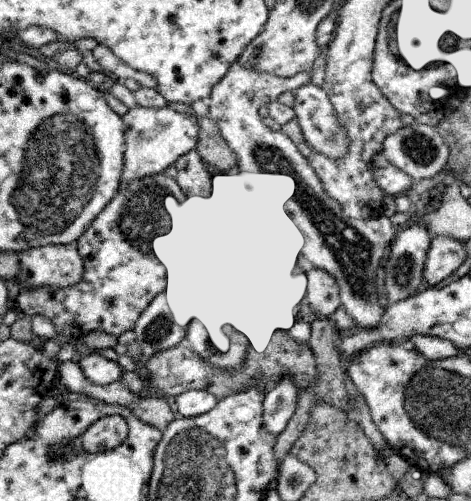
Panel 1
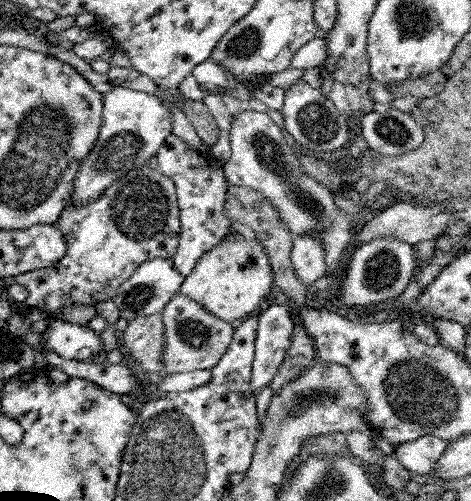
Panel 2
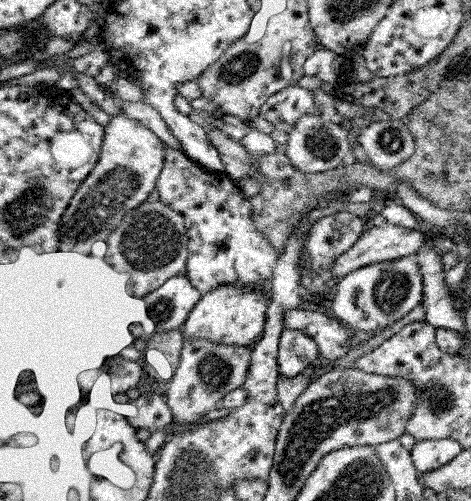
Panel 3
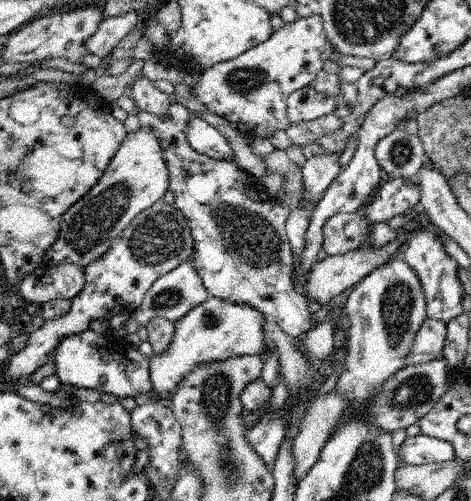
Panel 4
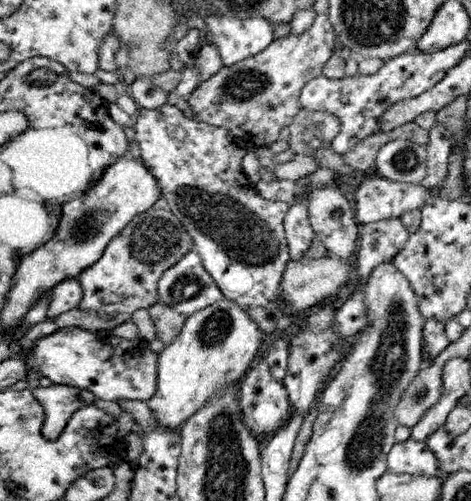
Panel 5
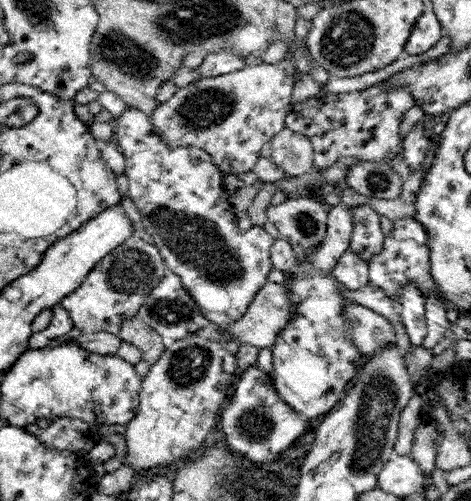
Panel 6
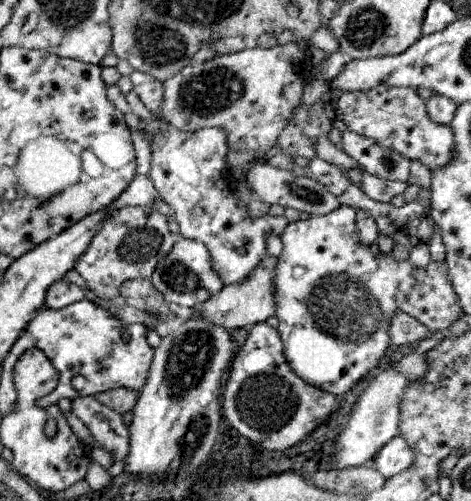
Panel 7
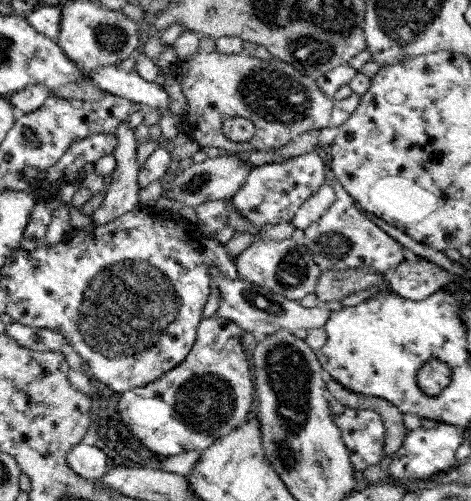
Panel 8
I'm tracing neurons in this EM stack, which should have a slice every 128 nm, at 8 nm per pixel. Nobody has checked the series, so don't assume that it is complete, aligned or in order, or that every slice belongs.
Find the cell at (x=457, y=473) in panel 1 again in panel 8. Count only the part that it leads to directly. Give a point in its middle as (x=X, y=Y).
(x=84, y=460)

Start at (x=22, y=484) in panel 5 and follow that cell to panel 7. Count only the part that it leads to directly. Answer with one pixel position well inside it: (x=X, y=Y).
(x=52, y=464)

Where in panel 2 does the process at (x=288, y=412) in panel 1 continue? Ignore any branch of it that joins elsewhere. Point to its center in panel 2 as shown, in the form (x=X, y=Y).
(x=275, y=331)

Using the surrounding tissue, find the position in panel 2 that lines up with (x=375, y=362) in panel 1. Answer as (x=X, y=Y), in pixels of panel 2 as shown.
(x=350, y=346)

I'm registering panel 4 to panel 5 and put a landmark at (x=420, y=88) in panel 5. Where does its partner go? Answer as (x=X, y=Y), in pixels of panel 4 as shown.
(x=414, y=86)

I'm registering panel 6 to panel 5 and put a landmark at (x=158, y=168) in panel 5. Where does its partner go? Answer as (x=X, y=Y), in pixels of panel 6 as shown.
(x=144, y=195)

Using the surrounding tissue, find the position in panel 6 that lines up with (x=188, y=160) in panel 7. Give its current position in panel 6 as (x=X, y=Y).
(x=170, y=185)

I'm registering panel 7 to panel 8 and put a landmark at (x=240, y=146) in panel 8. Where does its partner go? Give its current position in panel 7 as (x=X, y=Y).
(x=230, y=146)

